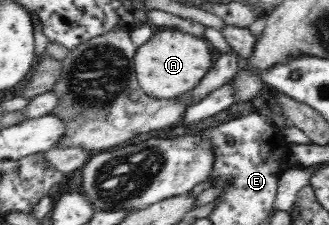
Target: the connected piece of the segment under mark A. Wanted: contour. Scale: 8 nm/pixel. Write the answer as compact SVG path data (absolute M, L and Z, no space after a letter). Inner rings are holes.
M159 29L145 44L136 48L134 70L138 87L146 96L156 100L175 100L203 78L213 64L211 50L203 38L196 38L177 29Z

